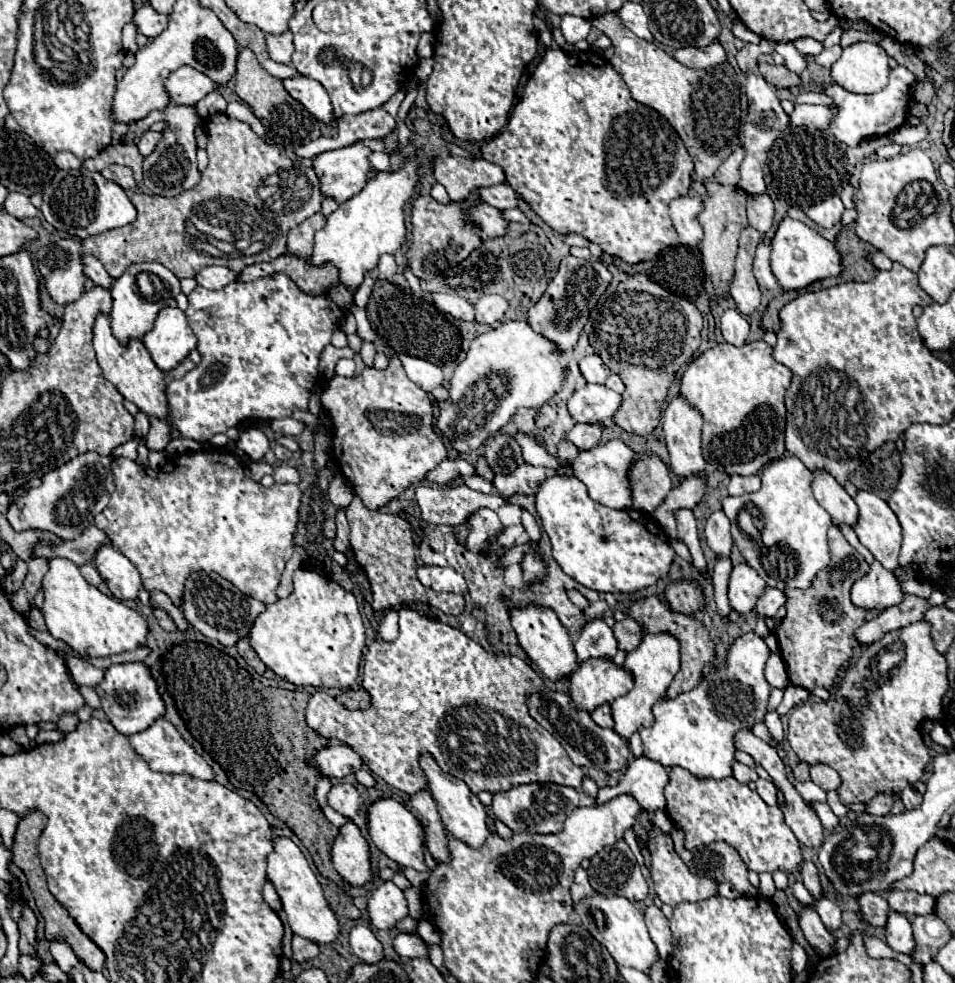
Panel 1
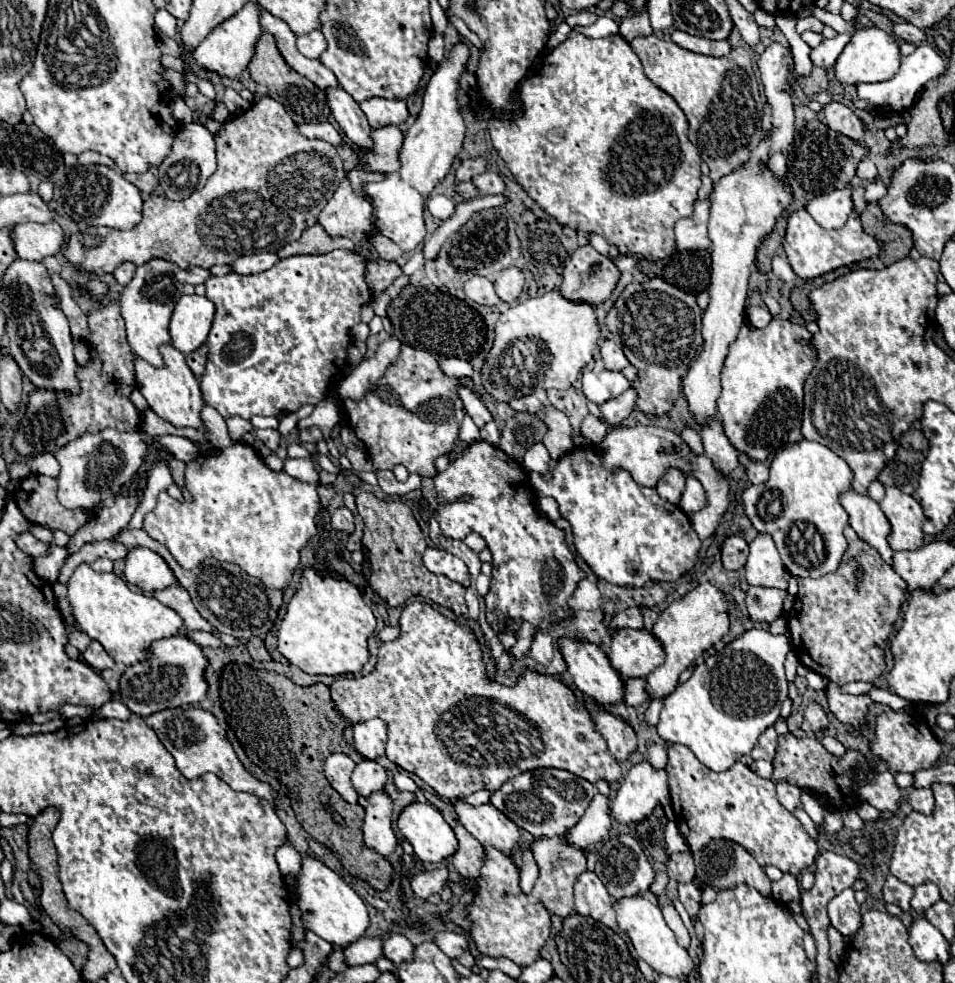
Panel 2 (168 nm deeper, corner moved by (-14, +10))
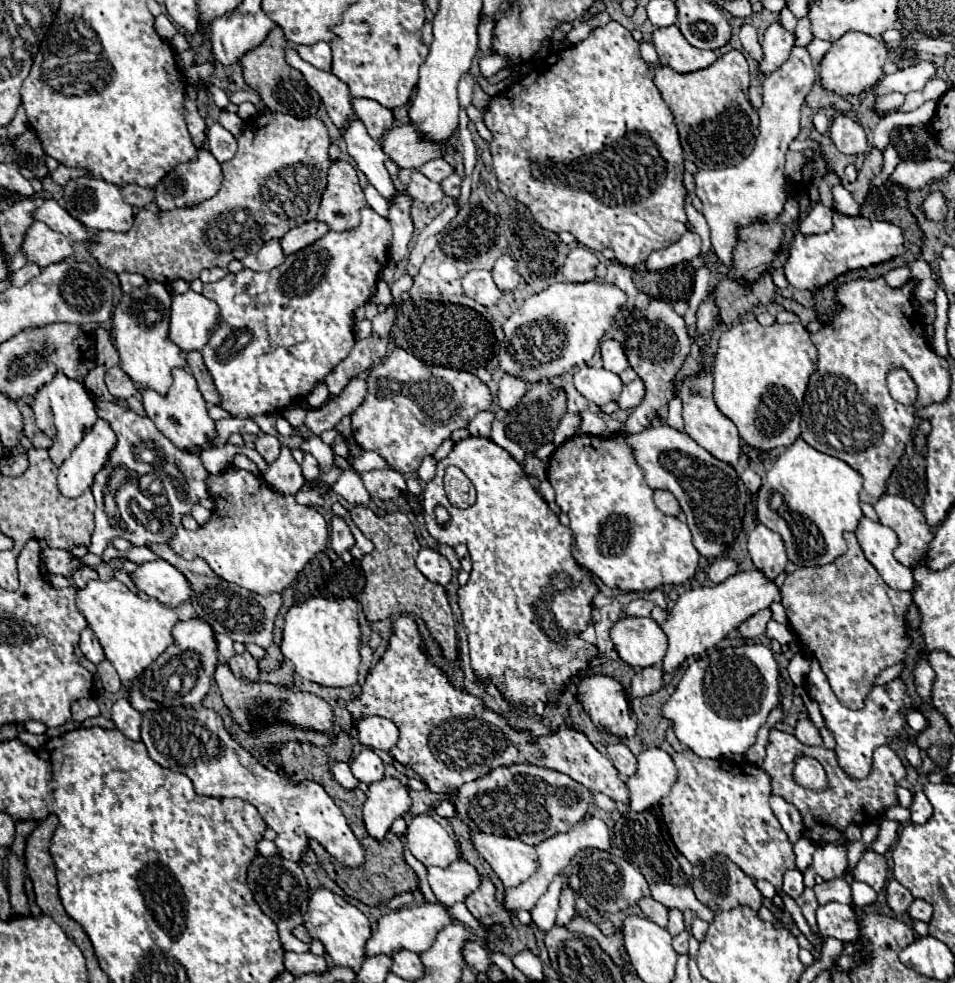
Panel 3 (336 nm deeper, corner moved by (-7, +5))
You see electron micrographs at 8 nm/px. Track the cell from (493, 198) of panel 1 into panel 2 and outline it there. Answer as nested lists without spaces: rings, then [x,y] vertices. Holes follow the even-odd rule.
[[[495,171],[481,173],[479,177],[473,177],[471,183],[481,191],[481,195],[495,195],[495,193],[503,193],[505,191],[505,181]]]

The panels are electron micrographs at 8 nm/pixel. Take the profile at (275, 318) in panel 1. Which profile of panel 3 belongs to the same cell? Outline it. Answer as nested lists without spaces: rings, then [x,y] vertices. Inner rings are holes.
[[[368,204],[360,210],[360,224],[356,228],[350,228],[350,230],[344,230],[344,232],[334,232],[330,230],[328,234],[324,234],[320,240],[316,240],[314,244],[290,254],[286,258],[286,262],[274,270],[268,270],[268,272],[254,272],[254,270],[240,270],[238,274],[228,274],[228,278],[222,278],[214,284],[204,284],[204,296],[214,300],[218,306],[220,306],[220,314],[222,314],[222,320],[220,320],[220,326],[212,332],[212,338],[208,340],[208,344],[204,346],[202,350],[202,356],[204,356],[204,362],[206,362],[206,368],[210,370],[212,378],[214,378],[214,384],[222,396],[222,408],[228,410],[232,416],[254,416],[254,414],[278,414],[282,412],[284,408],[288,408],[290,404],[296,404],[298,400],[302,400],[304,396],[310,394],[310,390],[314,388],[314,384],[320,384],[324,382],[324,378],[336,368],[338,362],[342,362],[350,350],[354,348],[354,310],[362,304],[366,304],[372,296],[372,286],[378,282],[378,276],[380,276],[380,270],[386,266],[388,262],[388,248],[392,244],[392,226],[386,218],[382,218],[380,214],[376,214]]]

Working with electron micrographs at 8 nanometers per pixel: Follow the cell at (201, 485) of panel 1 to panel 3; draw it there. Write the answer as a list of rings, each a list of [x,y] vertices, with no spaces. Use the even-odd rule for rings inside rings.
[[[230,468],[210,476],[212,500],[216,508],[212,518],[198,530],[178,528],[170,546],[184,558],[204,558],[220,578],[238,584],[256,594],[268,596],[290,586],[304,566],[326,546],[328,524],[312,506],[296,504],[294,496],[272,490],[262,478]]]

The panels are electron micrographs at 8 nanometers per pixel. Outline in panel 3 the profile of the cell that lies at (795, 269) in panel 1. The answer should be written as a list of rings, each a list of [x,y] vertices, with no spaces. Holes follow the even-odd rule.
[[[834,212],[834,226],[826,234],[802,236],[796,234],[790,246],[790,256],[784,264],[784,274],[790,286],[798,290],[818,290],[830,280],[850,270],[868,268],[904,254],[904,230],[886,220],[868,220],[864,216],[846,216]]]

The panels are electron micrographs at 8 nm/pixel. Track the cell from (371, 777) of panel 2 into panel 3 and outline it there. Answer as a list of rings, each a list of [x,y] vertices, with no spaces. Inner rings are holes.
[[[364,748],[352,762],[350,762],[352,774],[366,784],[378,782],[380,778],[384,778],[384,762],[382,758],[372,750],[372,748]]]

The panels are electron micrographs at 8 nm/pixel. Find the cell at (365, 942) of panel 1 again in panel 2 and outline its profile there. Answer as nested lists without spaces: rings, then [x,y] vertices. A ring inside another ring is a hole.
[[[391,933],[383,937],[383,955],[395,965],[403,961],[411,961],[411,953],[413,953],[413,945],[403,935]]]

